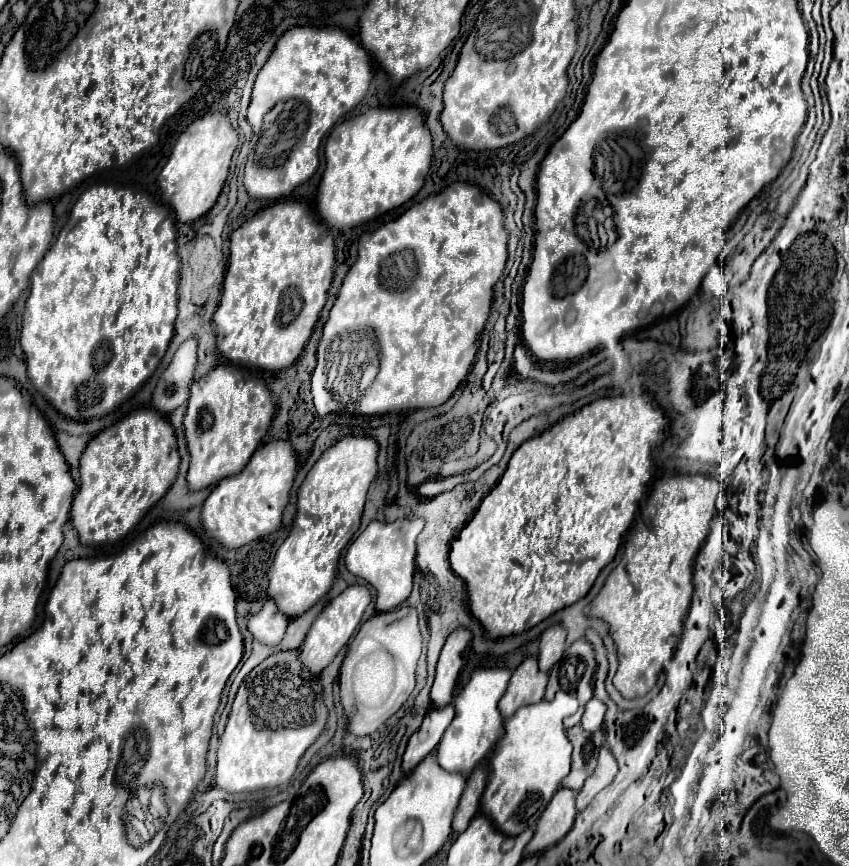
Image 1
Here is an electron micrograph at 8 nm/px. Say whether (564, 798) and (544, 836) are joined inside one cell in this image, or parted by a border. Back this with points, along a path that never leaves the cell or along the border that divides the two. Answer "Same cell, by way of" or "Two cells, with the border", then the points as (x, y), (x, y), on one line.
Same cell, by way of (553, 817)

